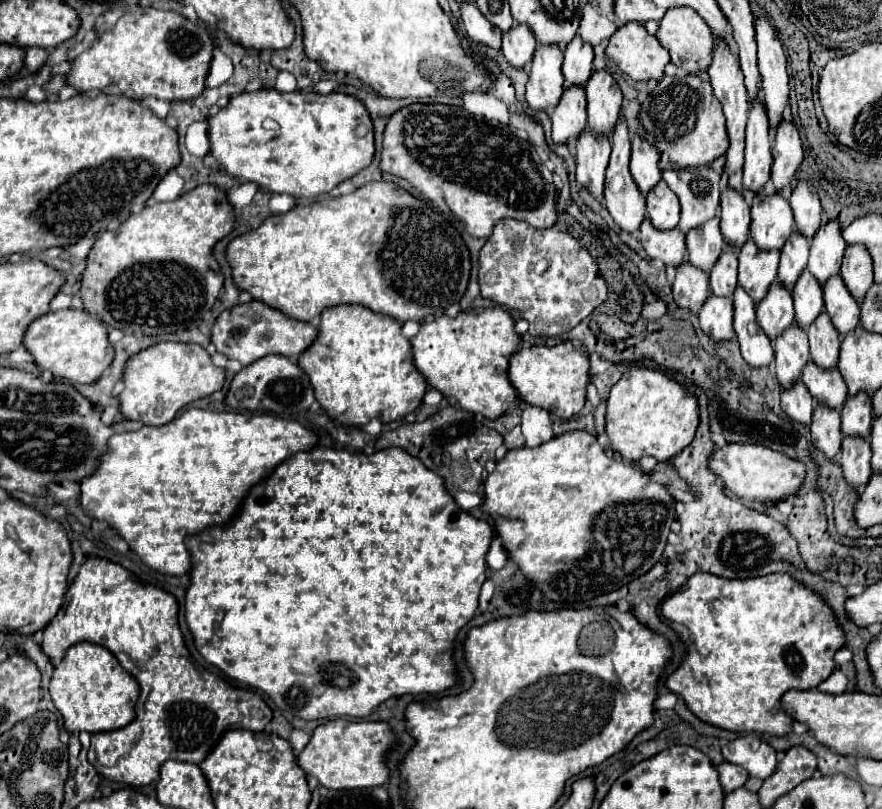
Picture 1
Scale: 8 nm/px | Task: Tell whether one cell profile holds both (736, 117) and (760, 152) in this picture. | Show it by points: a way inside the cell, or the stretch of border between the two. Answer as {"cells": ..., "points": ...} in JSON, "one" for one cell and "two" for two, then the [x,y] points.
{"cells":"two","points":[[741,171],[745,160],[745,131],[748,121],[750,102]]}

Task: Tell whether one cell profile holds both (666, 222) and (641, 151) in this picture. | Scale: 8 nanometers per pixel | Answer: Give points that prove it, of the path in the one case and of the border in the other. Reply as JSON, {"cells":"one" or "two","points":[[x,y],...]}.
{"cells":"two","points":[[645,195],[648,195],[650,190],[653,190],[654,186],[663,179]]}

